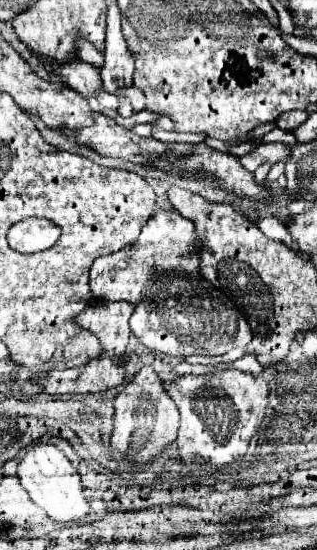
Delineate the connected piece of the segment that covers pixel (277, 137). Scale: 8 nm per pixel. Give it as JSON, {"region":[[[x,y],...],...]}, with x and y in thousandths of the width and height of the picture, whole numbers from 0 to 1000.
{"region":[[[864,231],[858,238],[845,238],[839,245],[820,249],[820,260],[896,260],[896,264],[934,264],[940,256],[934,256],[915,242],[902,242],[902,238]]]}

